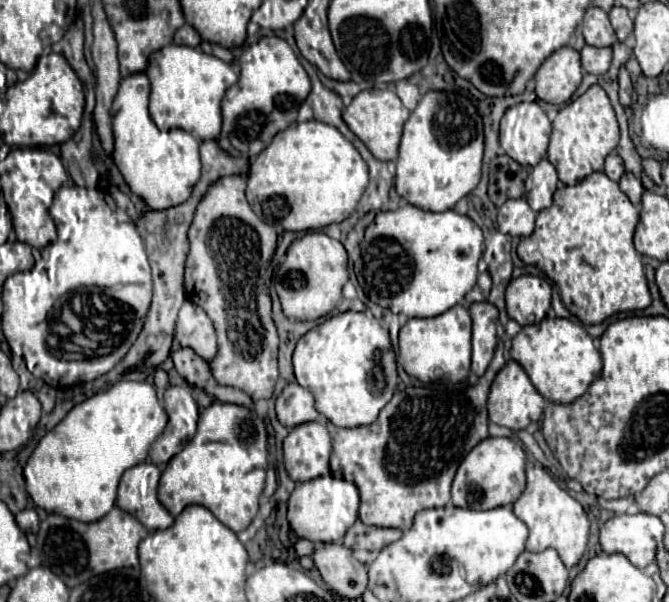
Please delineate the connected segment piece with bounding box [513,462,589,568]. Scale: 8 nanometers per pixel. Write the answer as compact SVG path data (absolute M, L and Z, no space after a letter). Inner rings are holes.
M539 462L527 464L527 486L523 494L515 500L513 512L529 528L525 550L541 552L545 548L555 548L567 568L573 568L581 560L589 540L587 514L577 500L573 500L565 490L559 488L559 484L547 474L547 470Z

